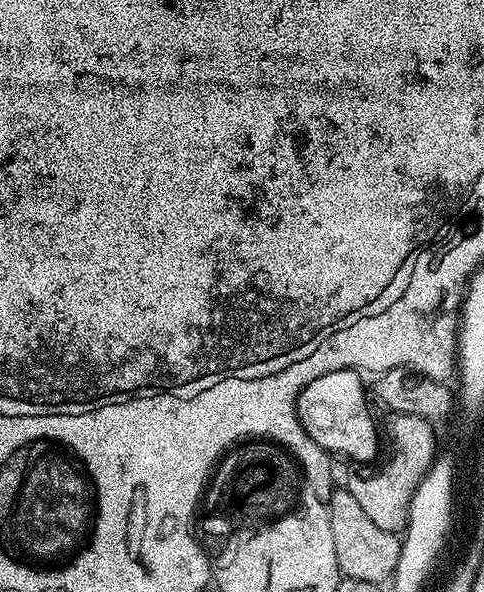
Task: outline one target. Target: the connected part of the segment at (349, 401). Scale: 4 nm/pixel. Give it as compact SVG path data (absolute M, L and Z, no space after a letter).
M334 371L309 381L295 402L295 412L305 433L317 445L321 445L332 456L344 455L356 459L356 464L367 462L379 451L379 435L375 432L375 419L367 408L367 395L363 392L364 376L357 371Z

